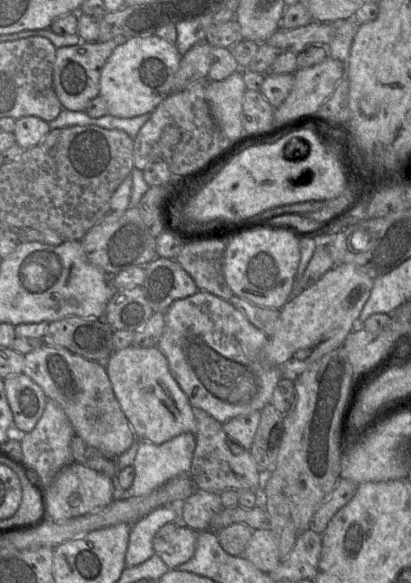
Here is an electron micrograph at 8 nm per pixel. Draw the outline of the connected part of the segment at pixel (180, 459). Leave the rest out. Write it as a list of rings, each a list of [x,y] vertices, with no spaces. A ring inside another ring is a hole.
[[[194,433],[180,434],[161,444],[138,440],[138,449],[132,464],[135,469],[133,483],[127,490],[122,490],[116,486],[115,478],[115,499],[149,494],[162,486],[167,480],[179,474],[189,474],[195,447]]]

